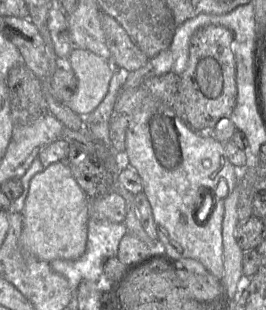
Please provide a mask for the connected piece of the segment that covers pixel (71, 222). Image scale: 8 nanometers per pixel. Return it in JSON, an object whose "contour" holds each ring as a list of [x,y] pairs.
{"contour":[[[65,161],[54,163],[37,173],[30,182],[29,193],[21,213],[21,250],[47,262],[55,259],[75,260],[81,257],[87,244],[90,201]]]}

